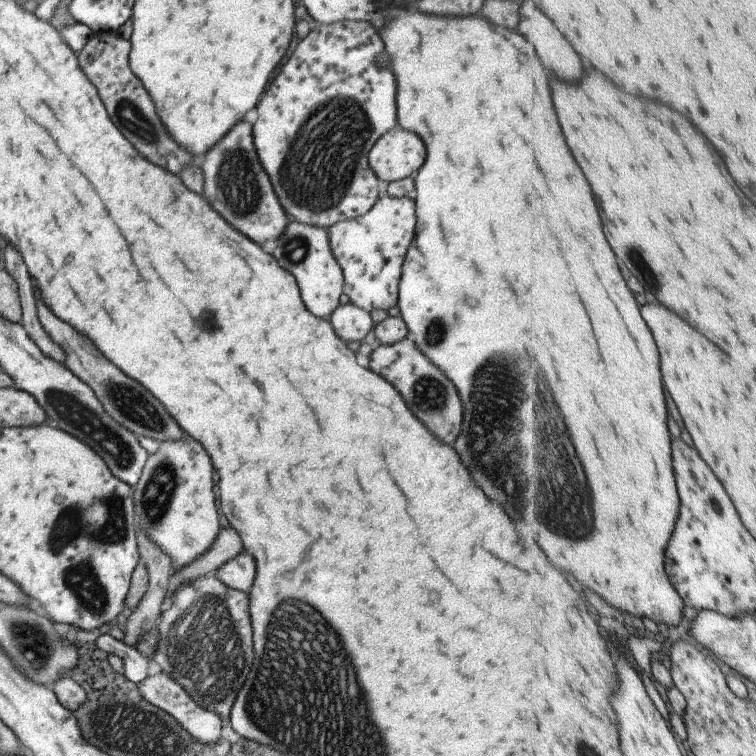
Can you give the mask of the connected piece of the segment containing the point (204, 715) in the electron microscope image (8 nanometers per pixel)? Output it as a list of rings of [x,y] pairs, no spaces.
[[[161,671],[158,674],[148,674],[148,678],[144,678],[137,685],[140,696],[160,708],[160,710],[171,714],[181,724],[184,730],[188,730],[188,736],[192,736],[200,744],[214,745],[220,742],[224,728],[222,727],[222,718],[219,714],[198,706],[192,696],[184,691],[184,688],[176,680],[172,680],[170,676],[167,676],[166,672]]]

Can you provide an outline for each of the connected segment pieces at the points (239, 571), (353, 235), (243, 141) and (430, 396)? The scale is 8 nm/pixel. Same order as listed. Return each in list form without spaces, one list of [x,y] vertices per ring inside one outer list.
[[[242,552],[232,562],[228,560],[222,570],[216,570],[215,577],[230,588],[248,593],[252,584],[254,584],[254,578],[256,578],[254,558],[250,554]]]
[[[383,192],[374,206],[362,216],[333,224],[328,229],[332,254],[344,275],[343,293],[349,302],[372,312],[396,306],[402,267],[408,246],[416,234],[414,202],[408,197],[393,197]]]
[[[242,120],[208,152],[198,158],[198,165],[204,176],[204,196],[226,218],[230,226],[254,240],[256,244],[266,244],[284,234],[290,217],[280,204],[267,172],[262,168],[257,150],[252,140],[250,122]]]
[[[412,336],[396,344],[378,344],[373,348],[370,358],[370,368],[376,374],[384,376],[404,396],[404,402],[408,404],[408,408],[412,408],[414,416],[420,418],[434,436],[438,436],[446,444],[452,444],[462,424],[462,402],[458,398],[458,390],[452,380],[440,368],[436,368],[424,352],[420,352]]]

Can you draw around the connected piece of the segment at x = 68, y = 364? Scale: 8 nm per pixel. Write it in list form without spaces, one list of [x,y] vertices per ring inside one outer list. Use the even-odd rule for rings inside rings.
[[[33,288],[36,310],[42,328],[46,331],[51,340],[58,344],[65,353],[64,365],[72,374],[80,378],[84,384],[88,384],[92,388],[92,392],[96,393],[96,398],[100,400],[100,404],[104,406],[104,412],[108,412],[108,416],[112,416],[118,424],[122,424],[132,434],[138,436],[147,436],[153,438],[157,442],[166,442],[166,440],[182,440],[184,432],[182,428],[172,420],[172,416],[164,410],[164,406],[138,382],[130,380],[124,372],[120,372],[112,362],[108,362],[94,346],[88,338],[80,336],[74,328],[70,328],[70,324],[64,324],[60,318],[56,318],[48,306],[42,302],[40,292]]]

